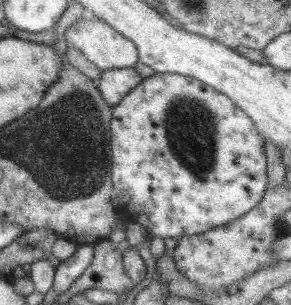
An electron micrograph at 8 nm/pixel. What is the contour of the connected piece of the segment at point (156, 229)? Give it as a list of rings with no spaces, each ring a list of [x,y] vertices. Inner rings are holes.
[[[157,73],[143,78],[133,89],[130,89],[121,101],[110,108],[110,149],[111,154],[111,179],[113,196],[117,197],[121,205],[122,214],[130,222],[139,223],[145,231],[155,237],[190,236],[203,233],[208,229],[219,227],[236,217],[247,213],[249,209],[261,201],[265,193],[268,179],[266,176],[266,157],[264,154],[264,141],[253,125],[250,118],[245,117],[241,111],[227,96],[219,93],[216,89],[201,83],[201,81],[188,78],[176,73]]]

